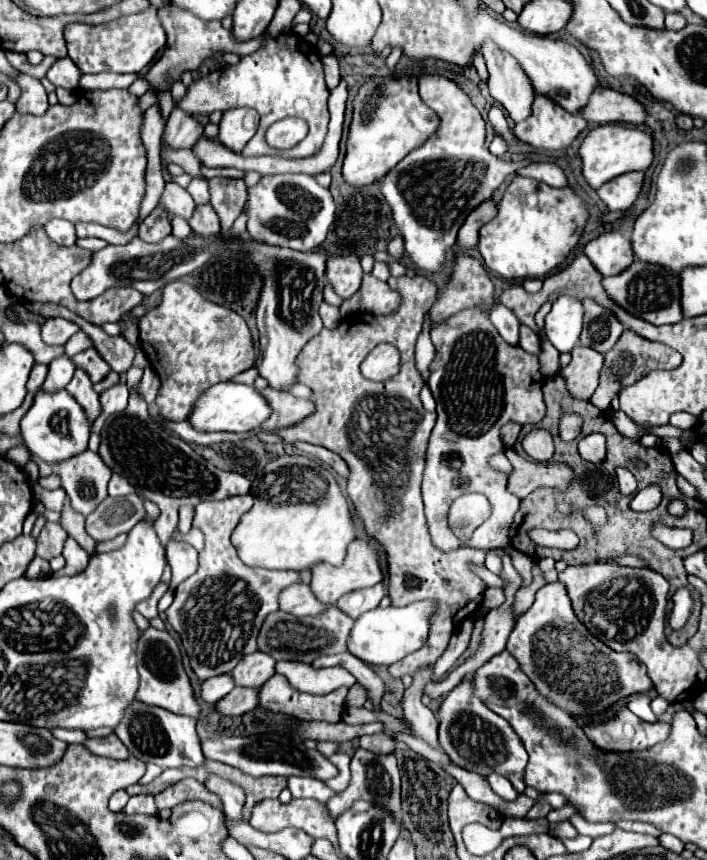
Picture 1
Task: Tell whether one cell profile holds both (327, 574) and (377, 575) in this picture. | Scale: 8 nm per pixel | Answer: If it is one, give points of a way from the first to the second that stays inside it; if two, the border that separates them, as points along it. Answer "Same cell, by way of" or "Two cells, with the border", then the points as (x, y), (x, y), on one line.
Same cell, by way of (352, 576)

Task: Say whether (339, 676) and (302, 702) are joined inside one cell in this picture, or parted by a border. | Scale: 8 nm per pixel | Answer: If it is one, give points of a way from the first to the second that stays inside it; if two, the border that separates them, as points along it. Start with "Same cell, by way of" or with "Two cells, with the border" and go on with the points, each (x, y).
Two cells, with the border (275, 674), (282, 674), (284, 677), (287, 677), (290, 685), (302, 693), (325, 695), (327, 692), (335, 691), (343, 686), (349, 688)

